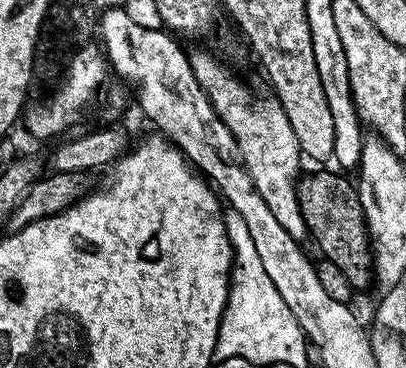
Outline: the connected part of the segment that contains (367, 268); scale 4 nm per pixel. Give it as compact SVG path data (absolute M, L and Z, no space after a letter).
M313 171L310 175L305 173L298 178L299 209L303 213L308 238L317 242L320 254L339 265L343 277L347 277L353 288L361 289L374 282L373 245L369 242L363 205L359 201L354 180L344 179L344 174L333 171Z

